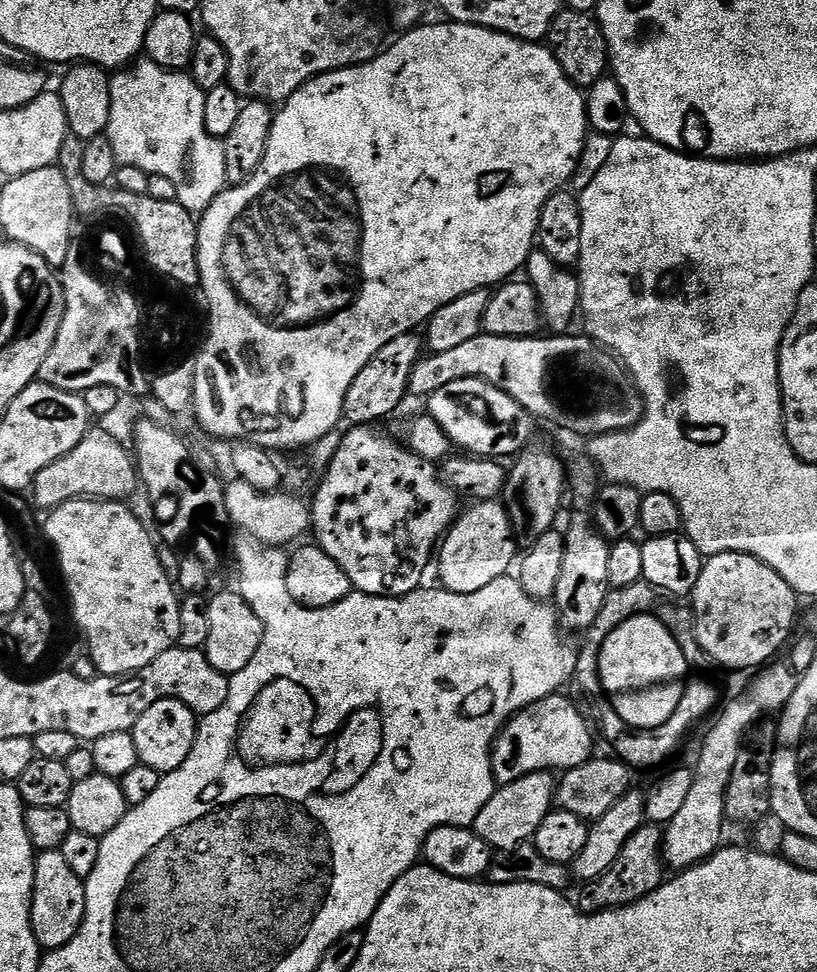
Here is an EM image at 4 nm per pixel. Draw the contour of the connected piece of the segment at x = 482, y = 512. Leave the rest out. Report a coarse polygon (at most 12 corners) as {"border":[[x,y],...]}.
{"border":[[482,500],[438,548],[445,592],[474,594],[513,571],[508,509]]}

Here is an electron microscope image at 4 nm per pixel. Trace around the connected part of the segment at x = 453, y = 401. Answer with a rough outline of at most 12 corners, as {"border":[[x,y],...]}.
{"border":[[485,380],[427,397],[427,415],[473,457],[512,458],[534,417]]}

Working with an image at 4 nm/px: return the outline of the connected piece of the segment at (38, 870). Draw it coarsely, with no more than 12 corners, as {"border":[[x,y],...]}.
{"border":[[59,850],[34,866],[32,929],[66,946],[86,914],[84,881]]}

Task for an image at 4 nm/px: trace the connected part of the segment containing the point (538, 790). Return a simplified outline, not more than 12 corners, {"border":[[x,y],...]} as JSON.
{"border":[[552,772],[499,785],[474,831],[496,852],[535,837],[553,811]]}

